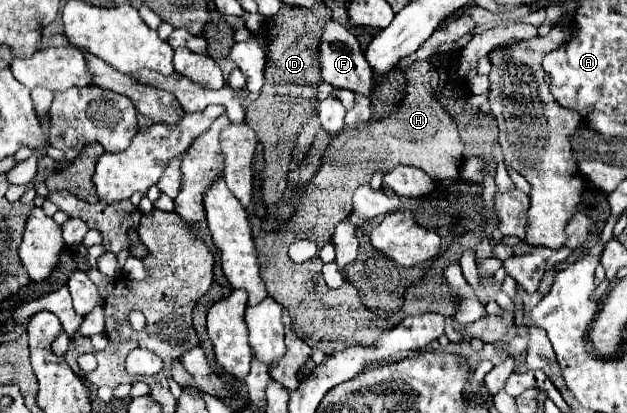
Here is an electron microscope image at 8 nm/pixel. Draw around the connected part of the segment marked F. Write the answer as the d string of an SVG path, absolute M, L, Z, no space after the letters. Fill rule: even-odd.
M328 19L324 29L322 29L318 63L322 67L322 81L326 81L334 87L340 87L340 89L350 89L350 91L370 95L370 91L374 87L374 73L370 71L370 65L366 63L364 51L360 49L360 43L354 37L354 33L348 31L344 25L340 25L334 19Z

